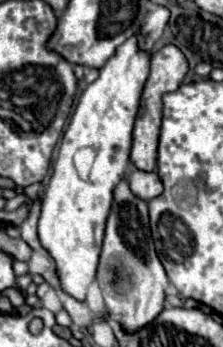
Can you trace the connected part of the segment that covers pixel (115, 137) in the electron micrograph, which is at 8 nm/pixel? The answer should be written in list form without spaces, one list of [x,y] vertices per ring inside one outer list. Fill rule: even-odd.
[[[132,36],[100,68],[100,76],[86,86],[76,104],[76,110],[62,136],[52,178],[46,186],[42,214],[38,222],[38,236],[42,246],[56,262],[62,290],[76,300],[86,298],[86,290],[96,276],[106,218],[112,206],[112,190],[128,172],[132,126],[150,70],[148,60],[150,54],[140,52],[138,40],[136,36]],[[84,146],[96,148],[94,182],[82,180],[74,168],[74,154]]]

